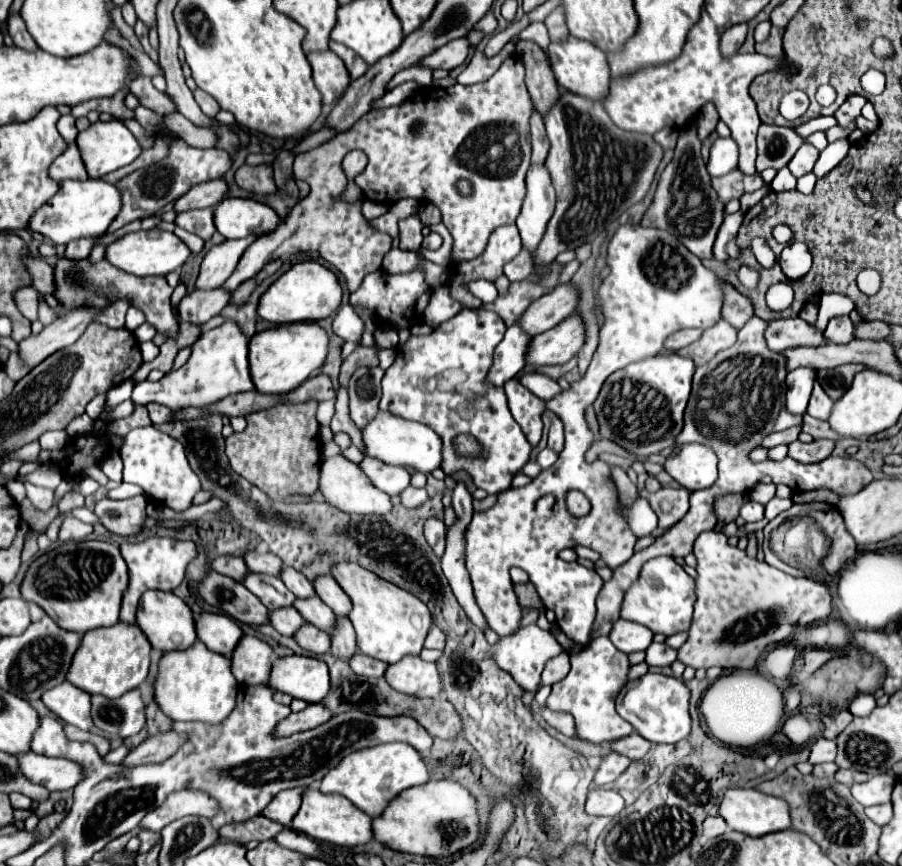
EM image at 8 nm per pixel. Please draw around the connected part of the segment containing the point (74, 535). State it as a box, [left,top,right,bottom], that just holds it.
[59,516,93,542]

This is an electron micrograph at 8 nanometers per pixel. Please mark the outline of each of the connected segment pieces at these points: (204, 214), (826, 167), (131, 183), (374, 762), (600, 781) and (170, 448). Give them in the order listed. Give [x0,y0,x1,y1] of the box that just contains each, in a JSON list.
[[175,208,215,240],[815,140,849,178],[109,138,231,232],[319,742,429,818],[593,752,631,786],[119,426,201,510]]

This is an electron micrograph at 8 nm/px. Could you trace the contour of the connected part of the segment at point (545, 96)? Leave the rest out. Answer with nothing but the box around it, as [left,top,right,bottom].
[517,40,559,118]

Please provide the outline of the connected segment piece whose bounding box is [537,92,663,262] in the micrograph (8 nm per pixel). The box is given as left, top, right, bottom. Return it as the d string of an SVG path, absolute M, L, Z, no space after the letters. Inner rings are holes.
M563 92L559 102L549 110L545 118L545 128L551 142L551 150L545 164L547 170L551 172L553 188L557 192L557 206L553 218L549 220L543 242L539 244L537 250L541 262L553 260L559 252L567 248L579 248L585 242L593 242L625 210L641 202L663 158L663 148L653 140L653 136L639 136L639 132L625 132L617 128L607 116L601 102L593 102L571 92Z

